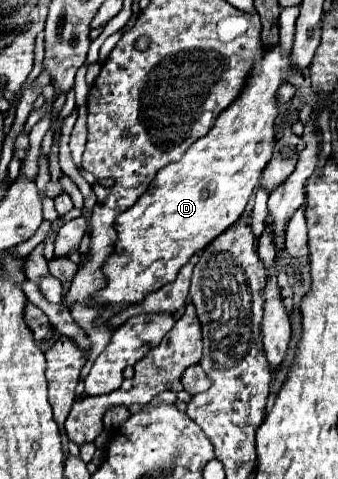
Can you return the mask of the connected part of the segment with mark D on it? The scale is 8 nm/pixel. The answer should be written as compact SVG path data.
M280 43L262 45L260 61L254 63L240 95L218 115L214 127L200 137L178 163L160 169L148 193L144 193L132 209L116 217L116 251L104 265L108 285L96 293L96 303L108 303L116 309L140 303L144 295L174 281L180 267L186 265L192 255L238 221L250 195L258 187L262 169L272 157L280 107L276 93L280 85L286 83L290 69L290 55L282 51Z

